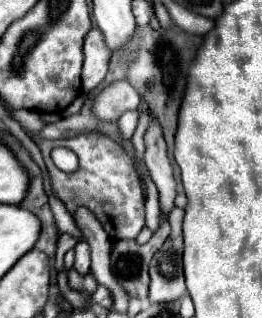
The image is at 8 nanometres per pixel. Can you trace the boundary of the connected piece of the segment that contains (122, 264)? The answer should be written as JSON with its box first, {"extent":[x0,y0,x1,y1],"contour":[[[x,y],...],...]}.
{"extent":[110,220,170,298],"contour":[[[162,220],[160,230],[144,246],[136,244],[134,240],[116,242],[116,250],[110,254],[112,272],[130,296],[138,296],[138,298],[148,296],[148,284],[150,284],[148,266],[154,252],[162,248],[168,234],[170,234],[170,226],[166,220]]]}

